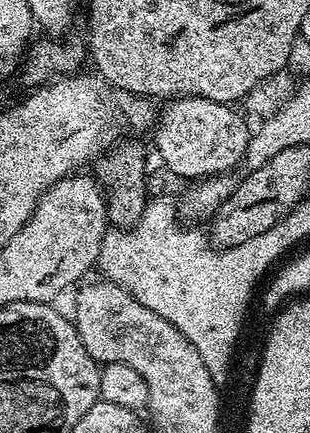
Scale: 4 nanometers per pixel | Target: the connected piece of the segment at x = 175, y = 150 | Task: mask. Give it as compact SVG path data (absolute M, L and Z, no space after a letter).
M185 96L180 98L171 98L165 103L166 106L161 107L160 110L160 121L157 123L156 129L153 131L154 142L158 145L158 154L162 157L162 162L175 174L178 178L190 178L186 180L197 180L199 178L212 178L215 174L230 174L233 171L233 166L241 167L243 165L244 159L246 157L246 149L250 143L250 136L252 133L251 127L246 127L246 122L237 114L235 107L233 105L217 102L216 100L208 100L207 98L187 98Z

